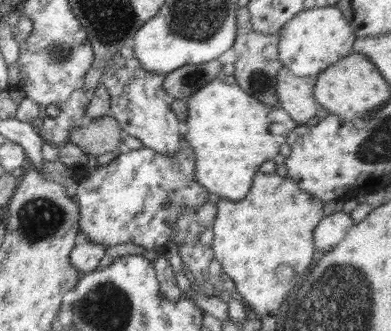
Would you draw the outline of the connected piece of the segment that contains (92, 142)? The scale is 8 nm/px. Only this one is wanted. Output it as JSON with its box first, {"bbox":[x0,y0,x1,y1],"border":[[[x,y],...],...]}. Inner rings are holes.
{"bbox":[68,115,123,157],"border":[[[112,115],[94,118],[89,124],[70,130],[68,142],[76,144],[81,151],[98,157],[115,153],[123,148],[123,131]]]}

